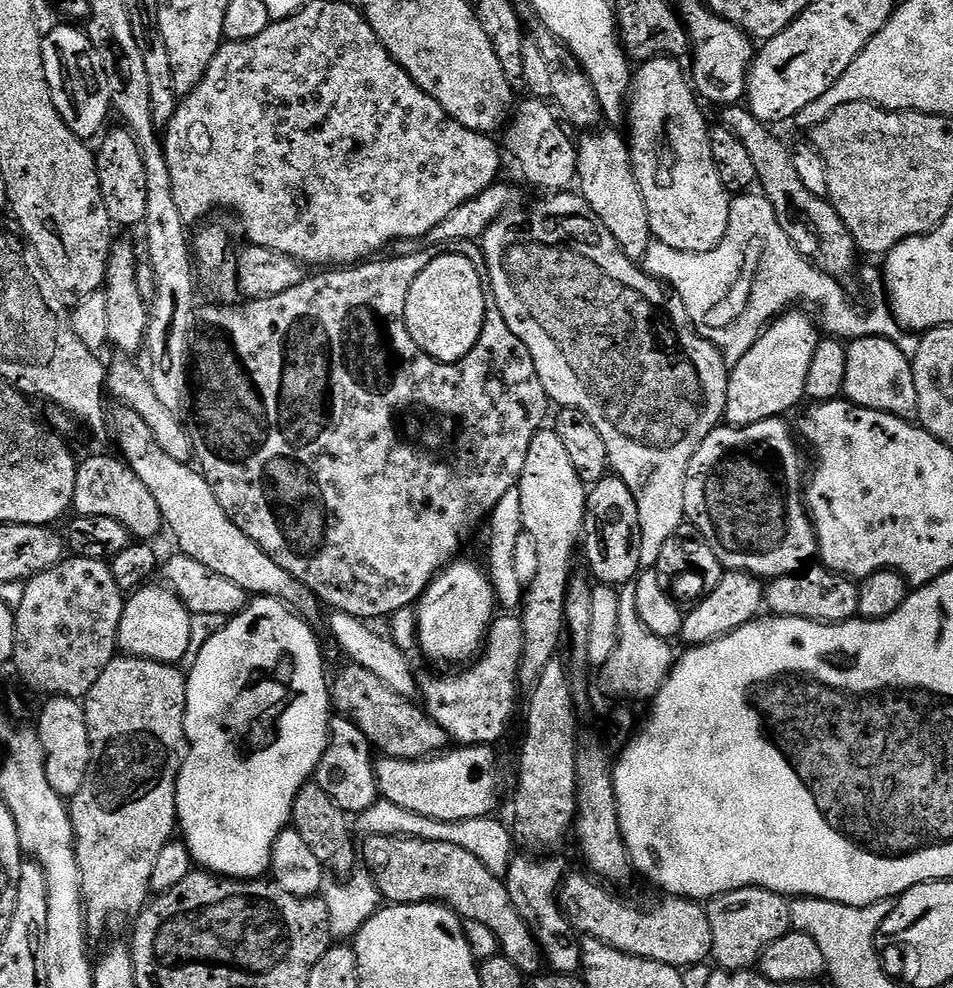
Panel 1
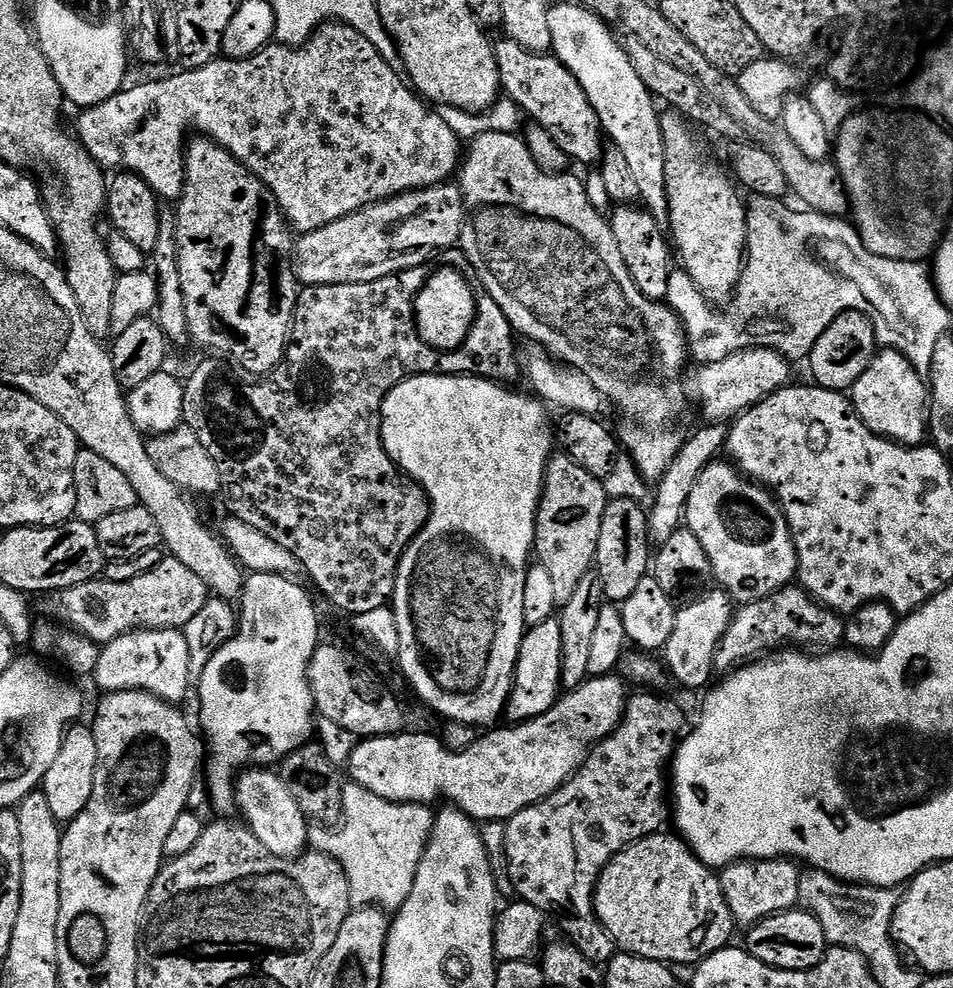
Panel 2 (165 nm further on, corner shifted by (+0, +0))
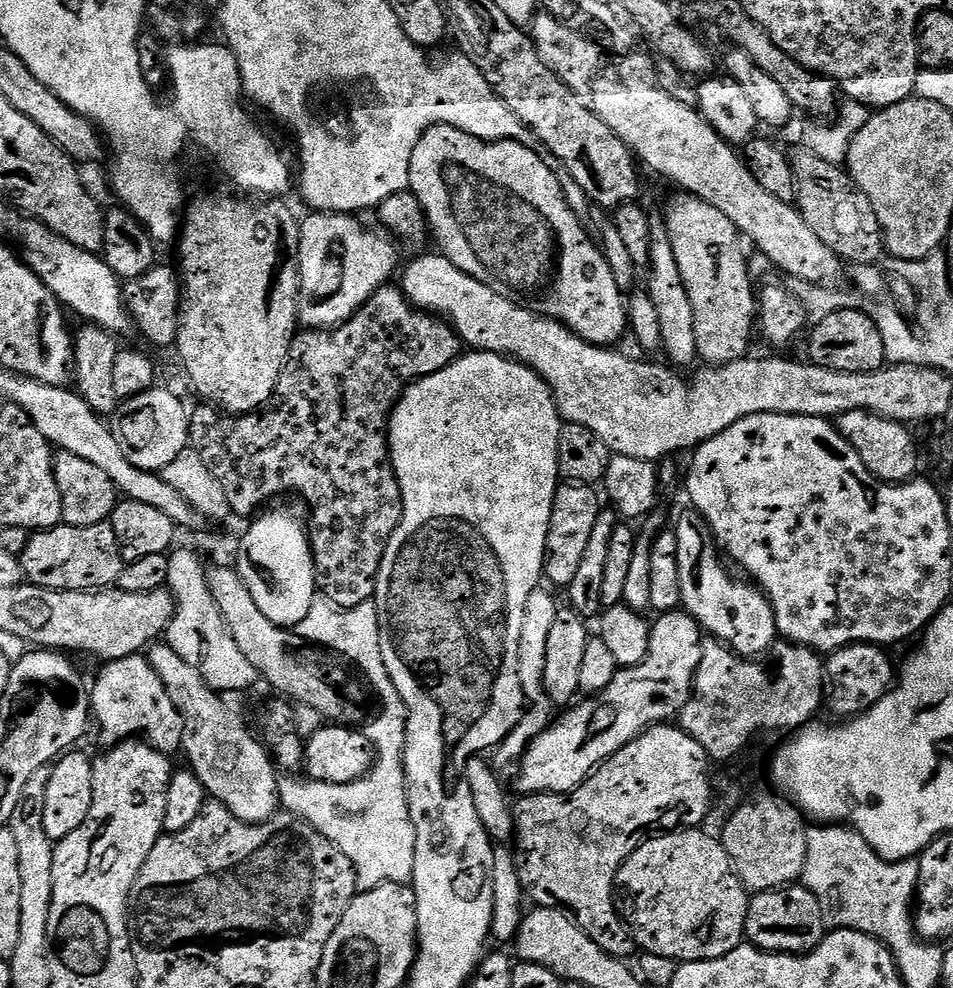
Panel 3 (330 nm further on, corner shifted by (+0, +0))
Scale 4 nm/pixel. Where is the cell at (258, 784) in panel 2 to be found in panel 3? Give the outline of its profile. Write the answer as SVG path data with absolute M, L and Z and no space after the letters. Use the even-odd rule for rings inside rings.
M167 643L151 645L146 659L158 674L170 702L179 711L183 720L181 749L205 791L217 803L228 808L236 818L248 824L260 824L274 816L280 808L280 780L263 743L248 732L245 722L209 688L200 672Z

